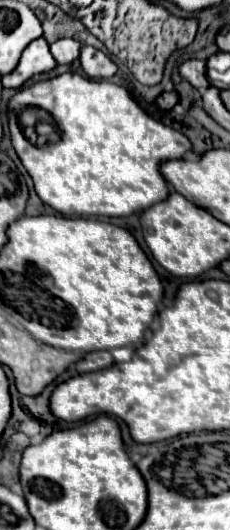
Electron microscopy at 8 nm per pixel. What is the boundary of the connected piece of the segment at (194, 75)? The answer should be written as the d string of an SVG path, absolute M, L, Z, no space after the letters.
M190 59L186 63L182 63L180 67L180 75L190 81L196 89L204 91L210 87L210 81L206 77L206 63L204 61L198 61L198 59Z

